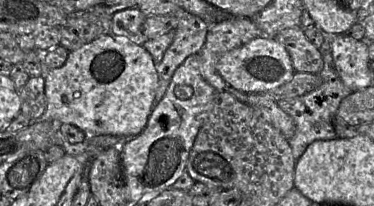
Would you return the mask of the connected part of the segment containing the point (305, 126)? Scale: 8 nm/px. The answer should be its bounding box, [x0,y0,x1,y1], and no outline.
[277,64,351,161]

